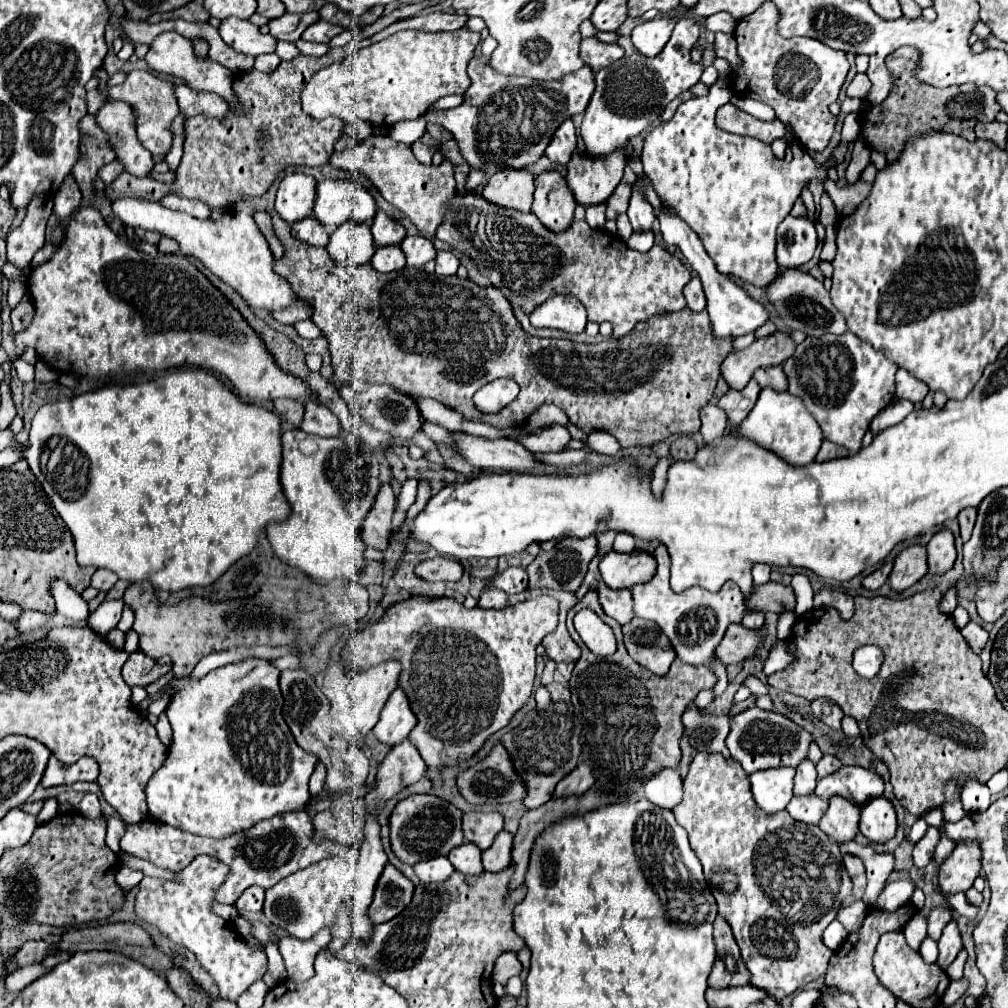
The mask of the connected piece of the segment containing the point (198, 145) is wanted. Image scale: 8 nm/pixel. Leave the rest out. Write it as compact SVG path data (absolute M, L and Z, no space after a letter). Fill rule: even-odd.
M330 50L322 58L296 56L294 60L280 62L274 72L250 70L236 76L232 90L244 110L242 114L228 104L228 114L218 120L208 114L190 116L186 120L184 156L176 168L176 182L162 184L152 178L134 178L122 172L116 182L106 186L106 198L116 200L124 192L136 192L136 196L148 196L148 200L160 200L166 194L180 194L184 198L200 198L212 208L232 208L244 198L262 196L276 176L288 166L324 166L328 164L334 144L344 132L344 122L338 118L314 120L300 108L302 88L310 76L320 68L342 60L346 52Z

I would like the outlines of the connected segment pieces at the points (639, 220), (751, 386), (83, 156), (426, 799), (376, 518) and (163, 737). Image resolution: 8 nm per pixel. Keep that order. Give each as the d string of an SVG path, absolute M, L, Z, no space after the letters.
M634 182L634 186L632 186L632 196L630 196L626 214L628 214L634 230L650 230L652 222L656 220L652 214L652 206L646 200L646 194L638 182Z
M750 380L744 390L730 390L728 394L724 394L720 398L718 406L726 412L730 424L736 426L750 414L750 410L754 408L754 404L758 400L760 390L762 390L760 384L756 380Z
M86 114L84 120L80 120L80 160L76 162L76 166L72 168L72 174L76 172L76 182L78 178L84 178L82 182L78 182L82 196L84 198L94 198L96 192L92 192L92 182L96 180L98 170L104 164L110 164L116 154L112 152L112 148L108 146L108 140L104 136L104 132L98 132L98 124L94 122L92 114Z
M416 794L400 800L390 814L390 844L398 860L416 864L436 856L446 856L452 848L462 844L462 812L430 794Z
M384 484L380 488L380 496L376 498L376 504L372 512L368 514L368 520L364 520L364 532L362 538L366 546L384 552L388 548L388 540L392 536L392 514L394 514L396 498L392 492L392 486Z
M164 714L160 716L160 720L158 720L158 724L156 724L156 732L158 732L160 742L168 748L168 746L172 744L172 730L170 730L170 722L168 722L168 718L166 718Z

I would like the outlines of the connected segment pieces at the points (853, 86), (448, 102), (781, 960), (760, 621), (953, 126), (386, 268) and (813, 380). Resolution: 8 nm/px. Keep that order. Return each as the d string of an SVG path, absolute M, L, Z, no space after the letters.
M856 74L856 78L846 88L846 94L850 98L864 98L868 94L868 90L870 90L870 80L864 74Z
M464 94L463 95L448 95L445 97L440 98L436 101L433 105L433 109L437 110L444 110L454 108L459 106L464 101Z
M698 752L696 758L692 760L690 764L690 770L684 778L684 798L682 802L672 808L678 824L688 832L688 840L690 840L690 846L692 850L696 852L696 856L700 858L702 866L704 866L704 876L706 876L706 882L716 898L716 904L718 904L718 914L724 916L734 932L734 938L740 946L740 952L742 952L742 960L750 972L750 982L754 988L760 988L764 990L770 998L774 998L778 1004L794 994L798 988L806 986L808 982L824 976L826 968L828 968L828 960L832 956L832 952L828 952L828 948L824 948L822 944L822 932L828 928L828 924L836 918L836 912L840 910L842 902L852 894L852 880L842 864L842 856L840 856L840 850L836 848L836 844L818 828L818 826L810 826L810 824L804 824L804 822L796 822L792 820L786 812L778 812L778 814L766 814L762 812L754 798L752 798L752 792L750 792L750 780L748 776L742 772L740 764L736 764L732 758L724 758L724 756L718 756L718 754L708 754L708 752Z
M748 612L742 622L740 622L744 628L750 628L750 630L758 630L760 626L764 626L764 614L762 612Z
M902 46L892 56L888 56L886 64L892 70L896 82L892 92L888 94L888 100L878 106L870 106L864 112L858 112L862 134L868 140L872 148L884 148L886 158L894 162L898 154L906 148L904 144L912 136L930 134L932 130L950 132L956 136L962 136L970 142L976 140L974 126L978 122L992 122L996 114L1000 112L1000 106L996 104L996 98L992 96L992 90L986 86L976 84L962 84L952 88L934 88L926 82L916 78L916 66L918 66L918 50L914 46Z
M400 246L376 248L370 264L378 272L394 272L394 270L400 270L400 268L406 266L406 258L404 258Z
M852 332L844 336L808 336L782 366L790 382L788 392L804 400L808 412L820 424L824 438L844 446L850 454L860 450L870 420L894 398L894 374L898 366Z

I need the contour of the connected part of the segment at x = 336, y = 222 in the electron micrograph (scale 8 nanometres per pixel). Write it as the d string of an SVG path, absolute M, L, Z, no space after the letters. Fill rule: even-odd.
M324 180L316 186L312 216L334 230L346 220L370 222L376 214L376 202L364 188L350 180Z

